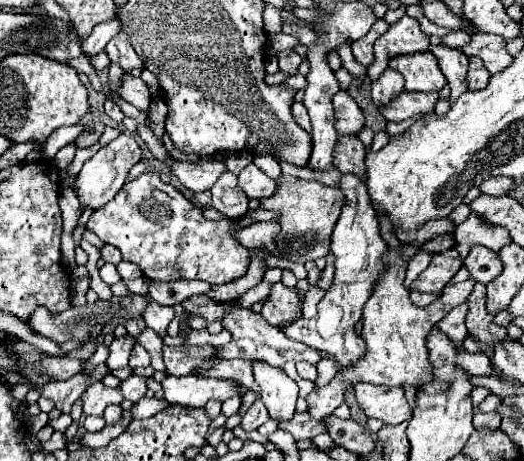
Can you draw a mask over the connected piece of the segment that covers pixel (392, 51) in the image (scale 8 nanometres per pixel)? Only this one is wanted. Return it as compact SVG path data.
M404 16L374 42L374 62L368 68L370 80L380 78L380 74L388 68L390 58L400 54L424 52L428 50L428 46L430 46L428 36L420 30L420 24L414 18Z

